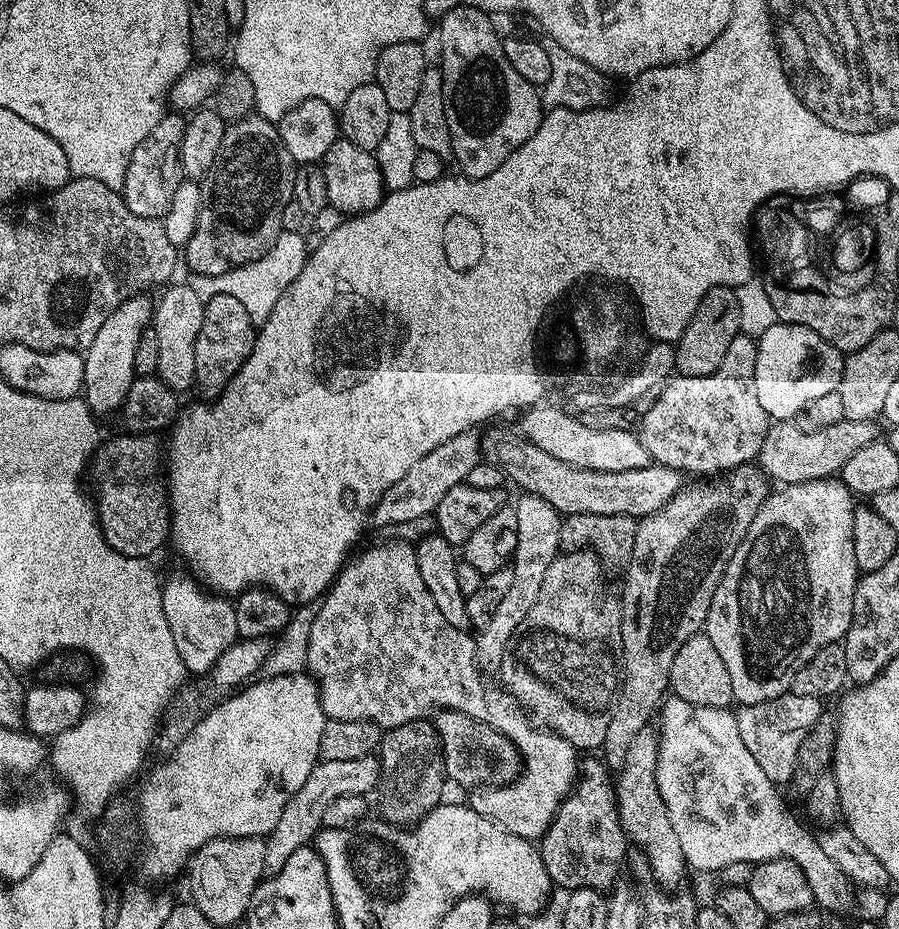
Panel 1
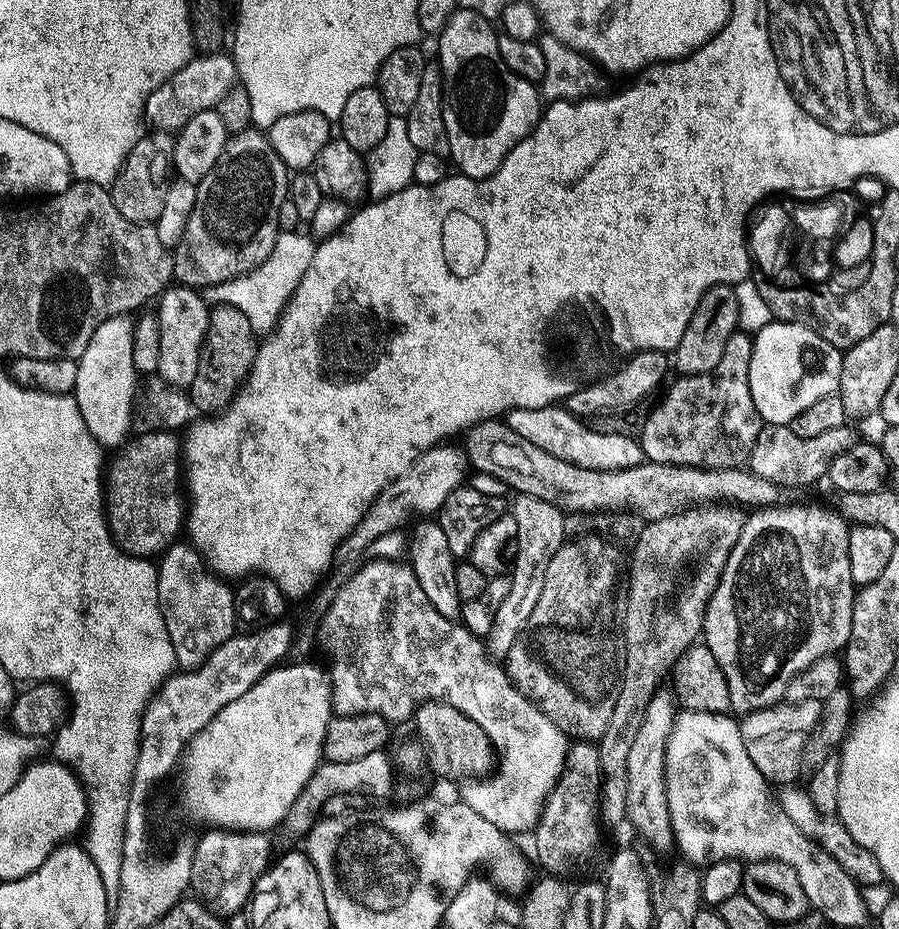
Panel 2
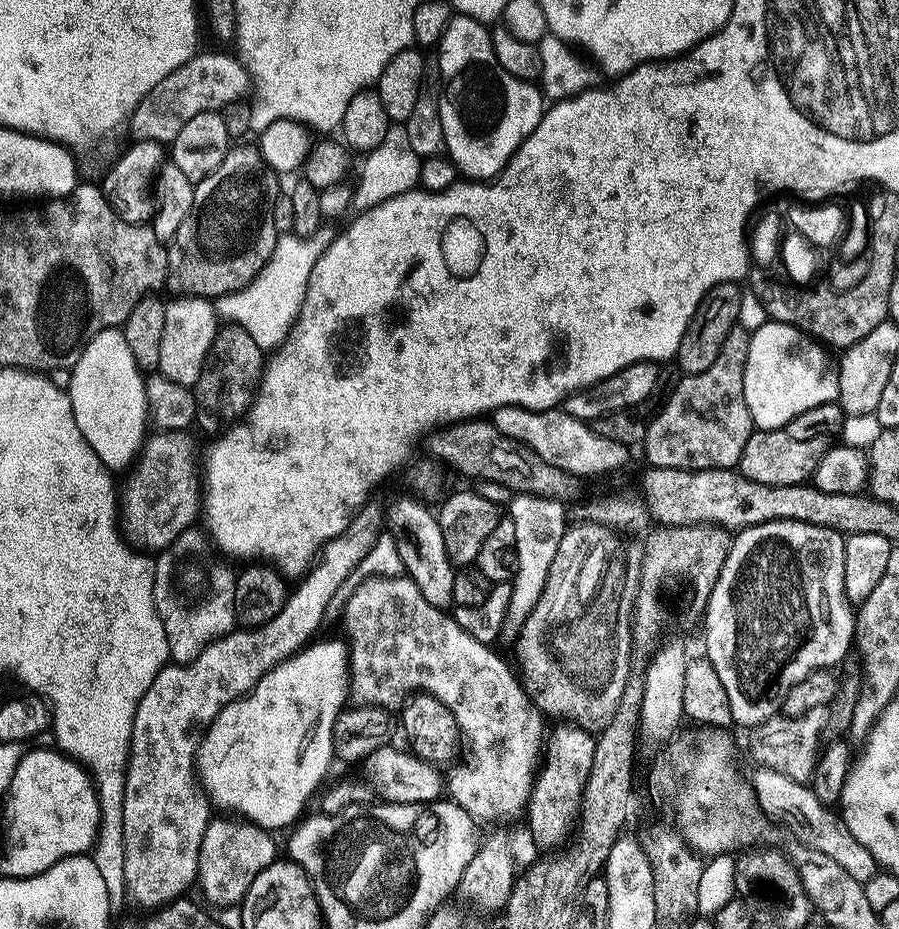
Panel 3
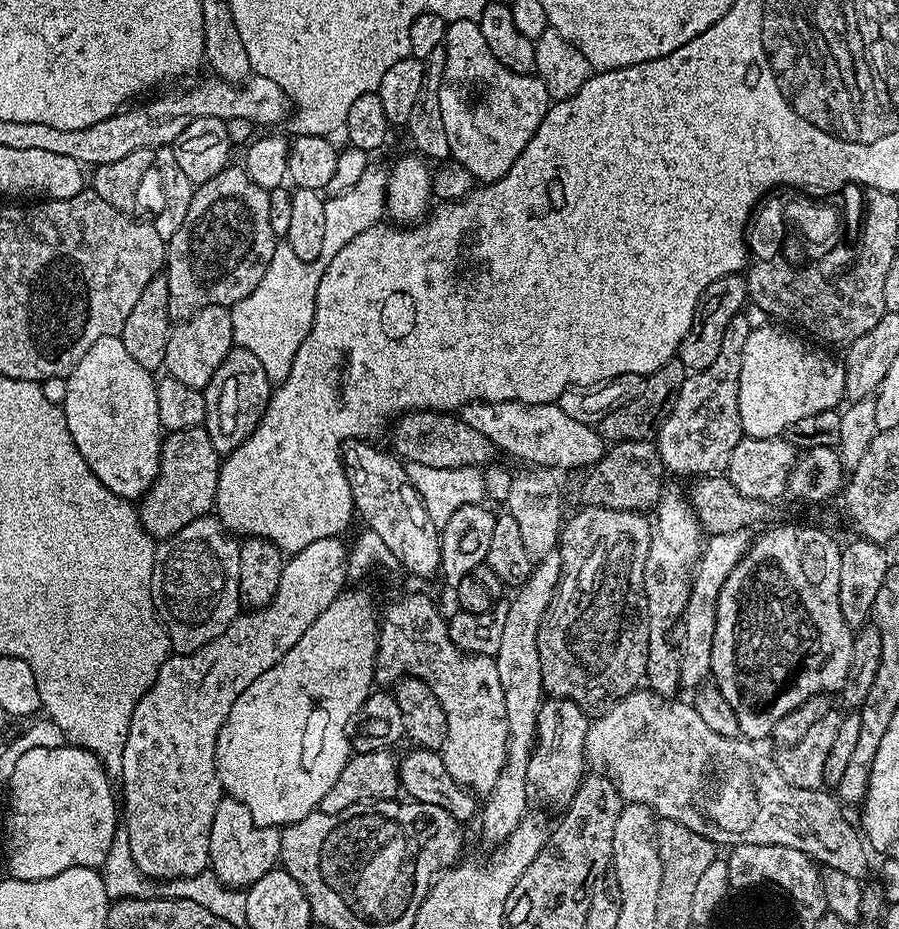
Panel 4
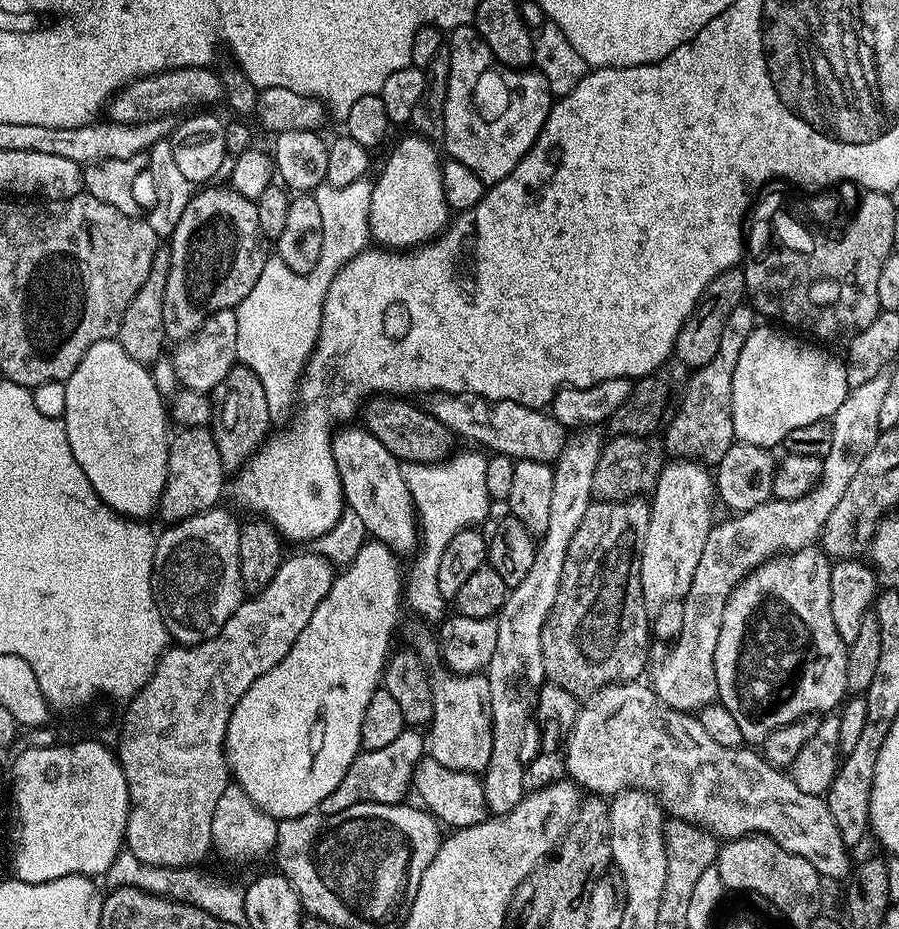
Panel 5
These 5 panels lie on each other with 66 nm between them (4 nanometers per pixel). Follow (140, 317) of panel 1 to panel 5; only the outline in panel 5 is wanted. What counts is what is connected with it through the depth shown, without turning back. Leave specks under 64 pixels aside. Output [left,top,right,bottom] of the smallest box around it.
[62,338,170,521]

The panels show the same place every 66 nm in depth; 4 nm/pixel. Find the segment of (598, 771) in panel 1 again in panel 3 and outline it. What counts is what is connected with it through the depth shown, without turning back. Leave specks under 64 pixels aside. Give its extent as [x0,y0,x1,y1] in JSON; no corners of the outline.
[526,722,596,850]

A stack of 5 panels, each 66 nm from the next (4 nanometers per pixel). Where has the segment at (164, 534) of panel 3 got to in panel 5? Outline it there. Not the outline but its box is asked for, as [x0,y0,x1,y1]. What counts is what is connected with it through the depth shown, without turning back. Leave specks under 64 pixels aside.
[158,428,226,524]

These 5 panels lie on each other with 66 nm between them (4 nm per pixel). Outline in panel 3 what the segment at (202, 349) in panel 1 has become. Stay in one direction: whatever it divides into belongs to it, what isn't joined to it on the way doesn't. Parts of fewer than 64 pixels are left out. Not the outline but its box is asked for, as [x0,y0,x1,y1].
[194,326,266,422]

